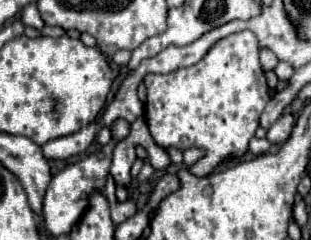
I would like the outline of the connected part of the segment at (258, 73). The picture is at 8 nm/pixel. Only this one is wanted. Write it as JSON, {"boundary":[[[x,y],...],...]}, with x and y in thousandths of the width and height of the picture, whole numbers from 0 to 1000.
{"boundary":[[[772,129],[752,146],[720,154],[701,171],[669,229],[637,254],[617,279],[585,279],[566,288],[559,304],[534,313],[469,313],[463,321],[469,371],[476,371],[476,413],[469,413],[469,513],[482,538],[489,579],[502,588],[508,613],[521,621],[605,621],[605,613],[650,613],[662,621],[662,654],[650,654],[608,713],[637,733],[659,738],[688,713],[701,679],[740,654],[772,654],[797,629],[797,588],[817,571],[823,529],[836,521],[836,479],[868,421],[862,396],[862,354],[849,296],[830,254],[830,163],[810,129]]]}

